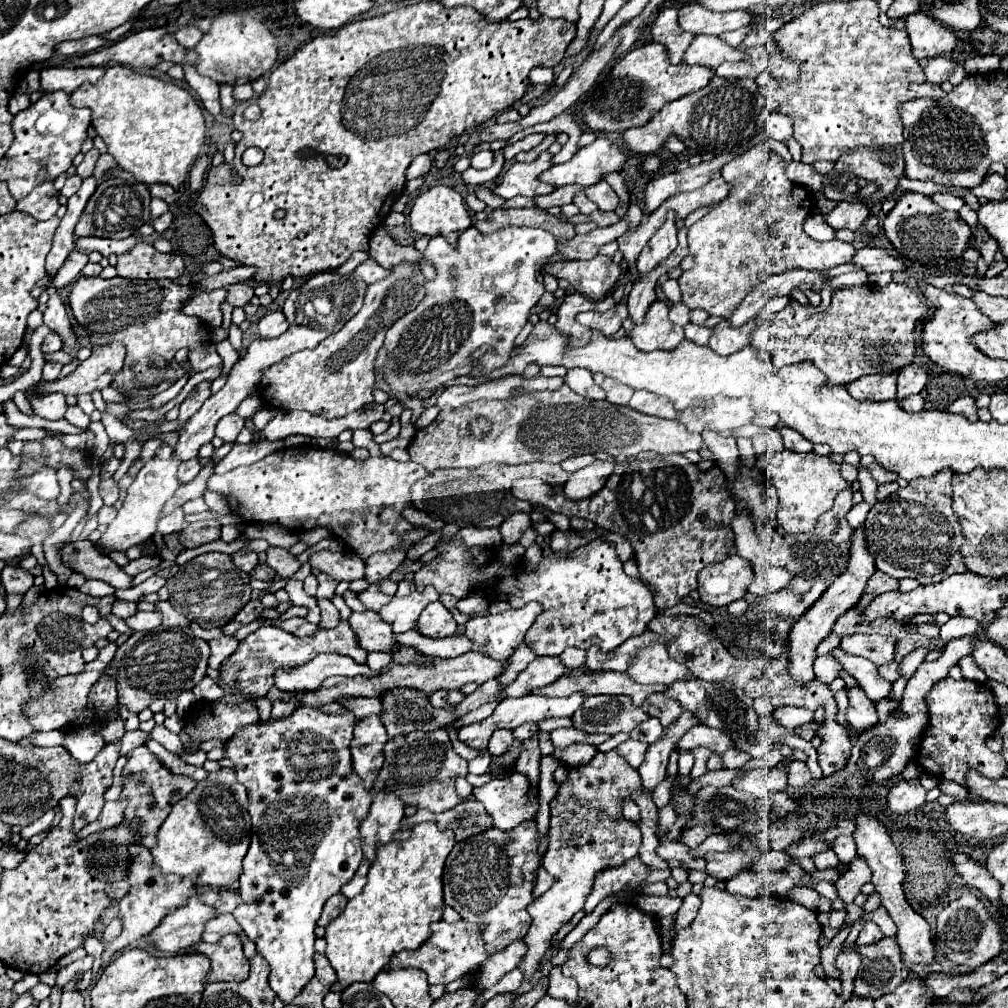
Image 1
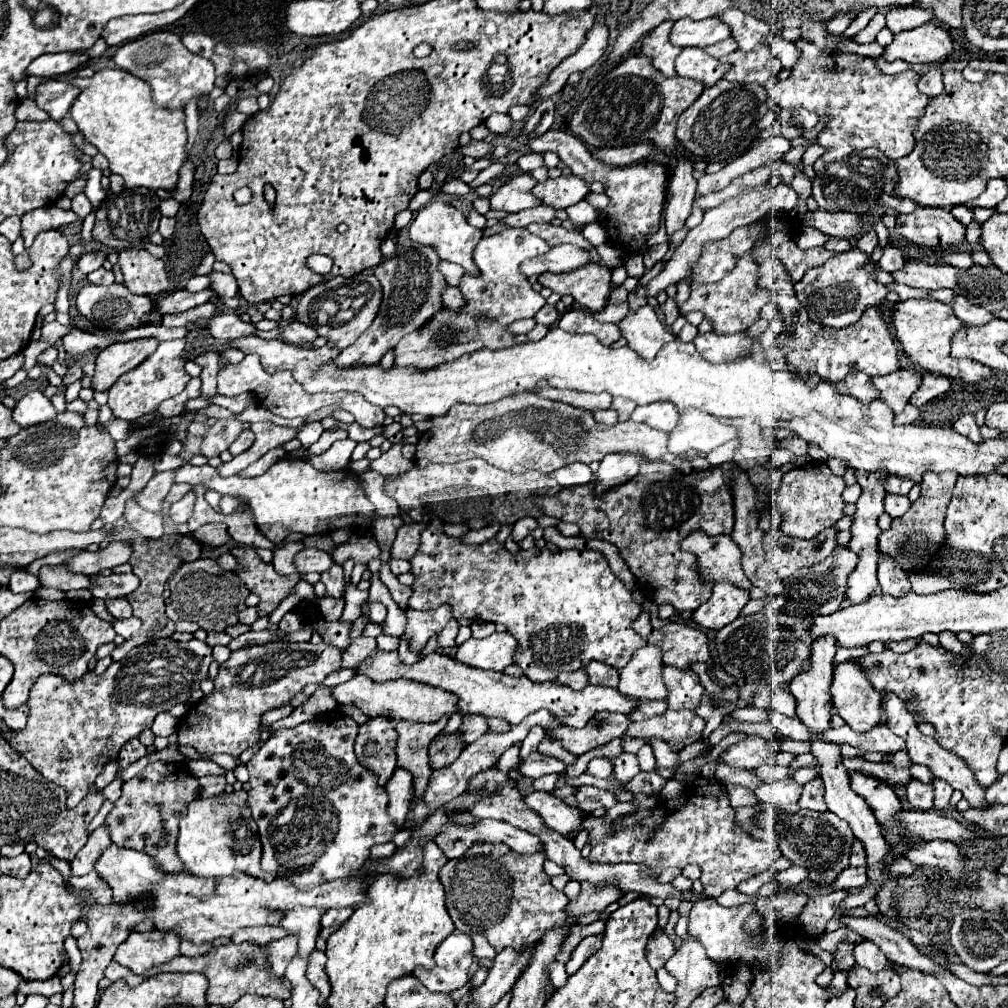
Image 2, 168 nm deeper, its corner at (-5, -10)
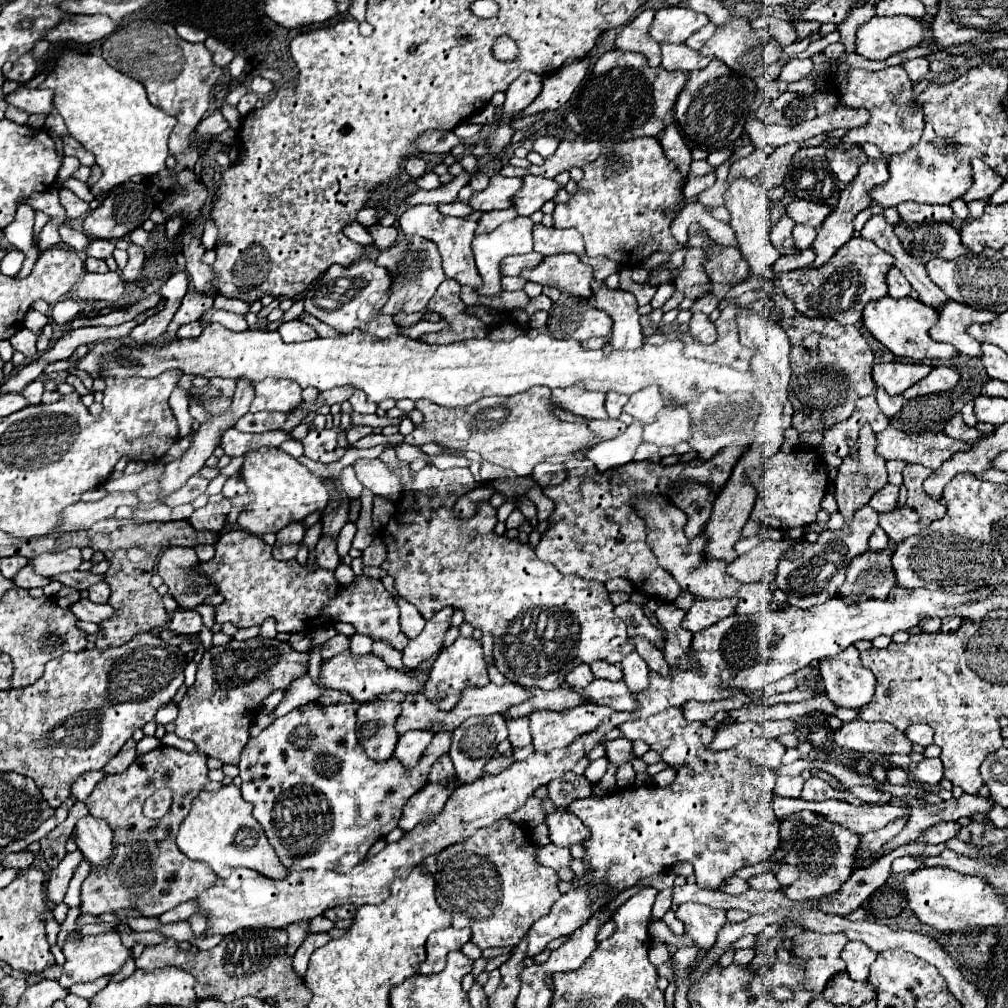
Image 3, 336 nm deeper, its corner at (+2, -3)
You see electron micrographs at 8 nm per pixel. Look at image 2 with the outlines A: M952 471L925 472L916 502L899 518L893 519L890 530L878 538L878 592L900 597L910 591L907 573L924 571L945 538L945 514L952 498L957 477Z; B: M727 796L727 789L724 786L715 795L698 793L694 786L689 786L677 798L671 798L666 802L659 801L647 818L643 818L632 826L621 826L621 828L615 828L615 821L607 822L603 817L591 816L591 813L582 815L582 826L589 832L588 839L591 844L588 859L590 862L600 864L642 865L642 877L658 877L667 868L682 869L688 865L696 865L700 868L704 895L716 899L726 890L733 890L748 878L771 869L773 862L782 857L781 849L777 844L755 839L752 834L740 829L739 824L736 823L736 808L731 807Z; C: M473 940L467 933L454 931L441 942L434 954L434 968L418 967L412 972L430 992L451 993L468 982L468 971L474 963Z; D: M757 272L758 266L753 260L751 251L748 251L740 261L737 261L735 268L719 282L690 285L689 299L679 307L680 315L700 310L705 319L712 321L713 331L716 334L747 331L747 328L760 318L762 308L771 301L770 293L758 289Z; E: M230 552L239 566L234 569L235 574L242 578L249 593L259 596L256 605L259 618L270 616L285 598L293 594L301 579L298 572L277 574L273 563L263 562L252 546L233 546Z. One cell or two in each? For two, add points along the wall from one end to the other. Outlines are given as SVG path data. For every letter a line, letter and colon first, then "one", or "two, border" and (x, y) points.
A: two, border (879, 551), (887, 553), (906, 573)
B: one
C: one
D: one
E: one

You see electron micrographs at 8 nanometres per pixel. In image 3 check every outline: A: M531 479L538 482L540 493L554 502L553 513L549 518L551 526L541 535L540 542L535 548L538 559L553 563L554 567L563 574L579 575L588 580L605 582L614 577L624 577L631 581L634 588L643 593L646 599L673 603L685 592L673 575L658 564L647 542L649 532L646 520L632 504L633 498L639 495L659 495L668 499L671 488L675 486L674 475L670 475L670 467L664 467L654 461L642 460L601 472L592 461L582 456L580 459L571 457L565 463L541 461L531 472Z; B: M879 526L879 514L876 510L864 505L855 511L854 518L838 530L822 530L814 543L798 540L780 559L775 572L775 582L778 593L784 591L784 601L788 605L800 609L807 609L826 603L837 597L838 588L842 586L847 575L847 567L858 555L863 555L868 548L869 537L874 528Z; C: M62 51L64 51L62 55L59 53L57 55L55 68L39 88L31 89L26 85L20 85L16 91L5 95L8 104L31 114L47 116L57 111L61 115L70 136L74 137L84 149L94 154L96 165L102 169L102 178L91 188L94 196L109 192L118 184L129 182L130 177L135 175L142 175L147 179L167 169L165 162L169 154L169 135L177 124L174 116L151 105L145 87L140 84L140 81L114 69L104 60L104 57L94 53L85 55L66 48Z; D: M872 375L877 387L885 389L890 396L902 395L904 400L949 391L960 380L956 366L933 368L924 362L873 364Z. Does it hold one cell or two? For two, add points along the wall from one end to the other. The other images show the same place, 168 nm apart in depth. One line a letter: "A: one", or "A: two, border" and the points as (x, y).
A: two, border (566, 463), (566, 475), (562, 482), (539, 489)
B: one
C: two, border (39, 88), (50, 87), (53, 90), (52, 103), (55, 110)
D: two, border (932, 367), (925, 377), (920, 378), (900, 394)

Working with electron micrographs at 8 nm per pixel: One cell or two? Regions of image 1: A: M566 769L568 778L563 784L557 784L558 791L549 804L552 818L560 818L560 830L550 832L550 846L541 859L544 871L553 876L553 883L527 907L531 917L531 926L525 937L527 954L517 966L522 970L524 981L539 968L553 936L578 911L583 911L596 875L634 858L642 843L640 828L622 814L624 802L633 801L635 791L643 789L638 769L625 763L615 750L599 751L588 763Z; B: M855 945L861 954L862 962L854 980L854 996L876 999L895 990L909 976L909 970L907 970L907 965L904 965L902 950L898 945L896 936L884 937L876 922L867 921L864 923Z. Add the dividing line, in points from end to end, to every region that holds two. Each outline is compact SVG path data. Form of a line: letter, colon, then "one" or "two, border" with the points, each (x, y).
A: one
B: two, border (883, 937), (874, 943), (857, 945)

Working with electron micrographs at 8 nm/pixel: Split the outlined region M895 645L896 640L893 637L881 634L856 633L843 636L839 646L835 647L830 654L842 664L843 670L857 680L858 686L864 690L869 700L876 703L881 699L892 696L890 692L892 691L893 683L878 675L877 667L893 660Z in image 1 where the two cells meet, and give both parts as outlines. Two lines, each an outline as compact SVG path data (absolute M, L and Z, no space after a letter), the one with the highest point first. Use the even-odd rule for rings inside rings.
M862 633L843 636L839 644L845 652L872 660L876 667L893 660L895 645L893 637Z
M840 646L835 647L830 654L842 664L843 670L857 680L858 686L864 690L869 700L876 703L892 696L890 692L893 683L878 675L876 664L872 660L845 652Z

